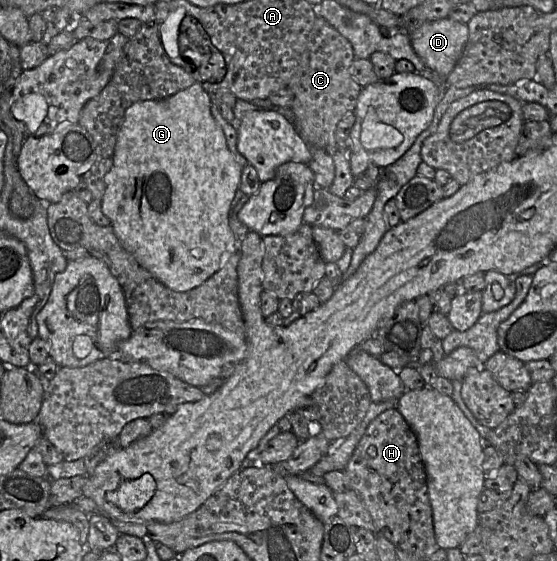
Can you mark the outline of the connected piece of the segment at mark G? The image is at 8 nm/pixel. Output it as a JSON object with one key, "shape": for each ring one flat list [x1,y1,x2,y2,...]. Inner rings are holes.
{"shape":[[199,83,180,90,164,99,143,100,133,103,126,109,114,150,113,164,104,176,105,191,101,201,103,214,111,221,113,231,121,246,150,272,158,281,176,292,186,292,200,286,217,272,235,252,239,252,239,241,229,226,232,200,239,189,242,166,235,160,229,150,222,127,213,118,210,108,211,100]]}

